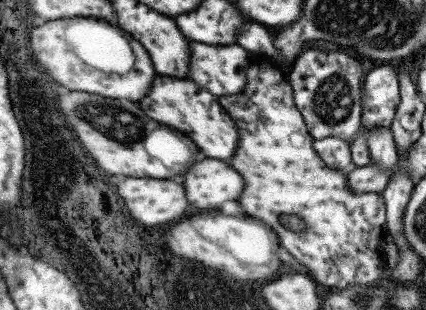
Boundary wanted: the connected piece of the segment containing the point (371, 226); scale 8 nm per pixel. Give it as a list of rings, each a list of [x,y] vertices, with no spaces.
[[[252,54],[245,66],[245,83],[241,91],[216,98],[216,102],[232,118],[238,144],[230,166],[242,176],[244,188],[238,196],[240,208],[264,222],[276,232],[280,247],[306,268],[306,274],[324,286],[345,289],[348,285],[370,286],[380,280],[386,261],[378,253],[378,242],[384,234],[384,204],[381,193],[355,194],[348,190],[345,170],[326,168],[312,150],[313,138],[308,134],[301,114],[293,103],[287,72],[260,54]]]

